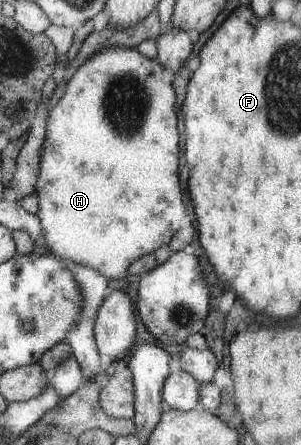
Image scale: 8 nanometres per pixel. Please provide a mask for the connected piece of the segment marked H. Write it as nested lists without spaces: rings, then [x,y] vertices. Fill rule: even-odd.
[[[124,43],[120,46],[104,48],[102,51],[89,57],[75,71],[74,75],[66,83],[65,94],[52,108],[47,123],[47,136],[44,142],[41,157],[41,170],[36,194],[39,198],[39,212],[37,217],[41,220],[44,229],[46,243],[50,249],[60,255],[62,259],[74,261],[80,265],[88,265],[96,271],[100,271],[108,280],[124,279],[129,275],[132,263],[138,261],[144,255],[155,254],[160,247],[170,245],[176,231],[184,227],[184,221],[188,217],[188,209],[184,205],[182,197],[182,183],[180,183],[180,157],[182,157],[182,137],[178,131],[178,111],[176,111],[176,89],[164,81],[164,64],[156,58],[143,54],[137,46],[128,46]]]

